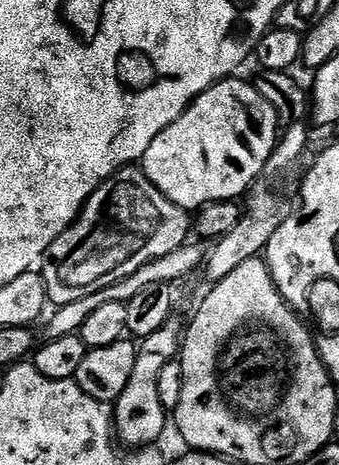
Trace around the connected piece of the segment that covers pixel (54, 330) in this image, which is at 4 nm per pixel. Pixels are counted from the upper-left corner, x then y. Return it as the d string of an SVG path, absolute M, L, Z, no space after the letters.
M187 242L182 247L172 250L168 254L164 254L164 258L156 258L152 262L148 262L144 266L140 266L140 270L136 270L128 278L120 278L112 286L108 286L104 290L100 290L96 294L88 294L88 298L80 298L76 302L68 302L67 304L57 305L50 316L50 321L42 328L41 339L43 341L55 340L56 338L64 338L81 333L84 322L88 322L88 317L95 310L100 310L100 306L108 306L108 302L120 302L127 305L130 300L134 299L138 293L148 288L148 286L156 286L157 283L173 285L174 280L182 280L189 272L194 272L203 267L204 264L204 248L198 242Z

